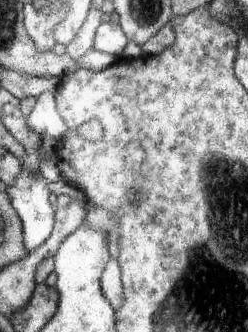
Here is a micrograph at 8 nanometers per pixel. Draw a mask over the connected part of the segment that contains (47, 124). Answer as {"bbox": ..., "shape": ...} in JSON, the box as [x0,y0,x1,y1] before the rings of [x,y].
{"bbox":[26,92,66,142],"shape":[[[50,92],[37,97],[26,122],[30,130],[41,133],[50,142],[57,142],[66,134],[66,124],[58,112],[55,95]]]}

